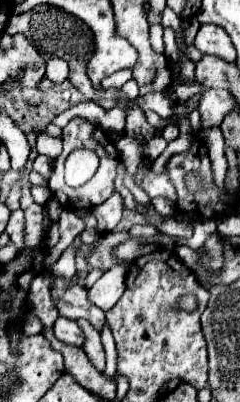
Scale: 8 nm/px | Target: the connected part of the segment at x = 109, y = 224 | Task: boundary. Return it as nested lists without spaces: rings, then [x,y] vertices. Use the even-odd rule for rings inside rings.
[[[113,191],[113,195],[105,203],[93,207],[93,215],[97,219],[97,229],[101,233],[113,231],[121,219],[121,211],[123,211],[123,197],[119,191]]]

